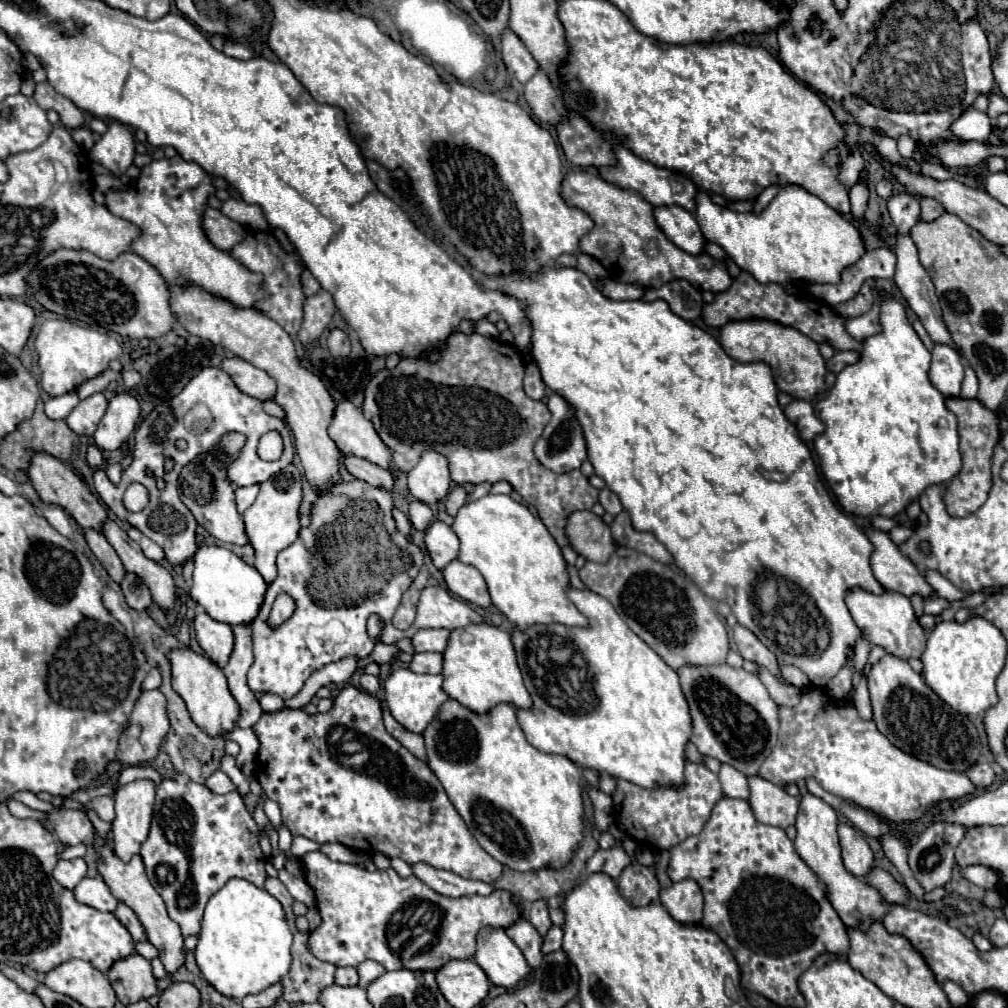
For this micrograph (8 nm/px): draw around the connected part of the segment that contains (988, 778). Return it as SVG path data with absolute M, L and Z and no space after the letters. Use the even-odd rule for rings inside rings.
M977 762L975 766L971 766L967 772L965 772L965 776L975 784L975 788L987 788L987 786L991 786L993 784L993 780L995 780L995 772L993 772L993 768L987 764L987 762Z

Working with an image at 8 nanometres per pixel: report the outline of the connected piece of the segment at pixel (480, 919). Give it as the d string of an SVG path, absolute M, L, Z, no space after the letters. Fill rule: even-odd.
M309 852L299 858L303 868L305 882L313 888L316 908L321 914L321 926L311 932L309 948L311 952L325 962L335 966L359 966L363 960L375 960L383 964L387 970L437 970L445 962L459 958L471 958L475 948L475 936L483 926L499 926L513 924L521 912L509 904L509 892L493 890L489 896L461 896L461 898L447 898L443 894L433 892L427 884L417 880L417 876L399 878L393 868L387 870L365 870L357 864L341 864L329 860L321 852Z

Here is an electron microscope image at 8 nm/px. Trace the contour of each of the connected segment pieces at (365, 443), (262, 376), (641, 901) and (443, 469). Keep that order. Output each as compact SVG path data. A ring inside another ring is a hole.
M349 400L335 402L333 420L329 424L329 436L341 452L355 454L381 468L391 466L389 448L381 444L381 438L377 436L373 424L369 424L369 420L363 416L361 408L353 406Z
M223 358L221 368L231 376L235 386L247 396L253 396L259 400L273 398L277 384L267 372L261 372L259 368L255 368L253 364L241 358Z
M631 862L621 876L617 878L619 892L635 906L645 906L659 900L659 882L655 878L655 872L647 866L641 866L639 862Z
M433 450L421 454L421 460L407 474L407 478L409 478L409 492L425 504L437 504L441 498L449 494L451 488L447 458Z

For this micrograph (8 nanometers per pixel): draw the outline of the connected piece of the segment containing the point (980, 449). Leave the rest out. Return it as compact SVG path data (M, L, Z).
M945 398L945 406L949 412L957 416L959 422L959 452L961 462L965 454L965 466L957 476L951 478L949 490L945 492L943 500L947 506L947 512L951 516L969 516L973 514L989 494L991 488L991 458L993 448L1001 436L999 432L999 416L995 412L989 412L979 400L963 400L963 398Z

